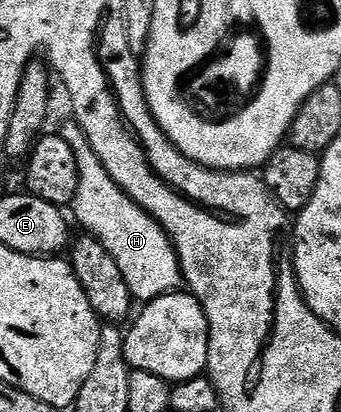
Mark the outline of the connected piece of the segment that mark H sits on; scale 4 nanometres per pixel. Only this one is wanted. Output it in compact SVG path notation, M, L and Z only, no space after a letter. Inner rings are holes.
M68 121L61 128L61 134L65 141L69 141L79 166L79 184L73 204L75 219L84 227L82 230L94 237L111 254L113 261L117 261L125 277L125 285L129 285L131 290L132 300L150 301L178 292L183 283L183 270L163 226L148 211L142 211L116 185L113 177L109 177L78 123Z

